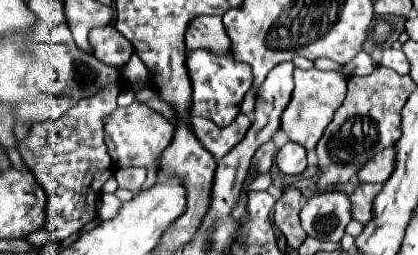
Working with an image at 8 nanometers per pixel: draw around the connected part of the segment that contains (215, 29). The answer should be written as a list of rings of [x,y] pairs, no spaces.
[[[198,16],[190,20],[186,28],[186,48],[206,48],[214,54],[224,54],[230,50],[230,38],[224,30],[220,16]]]

